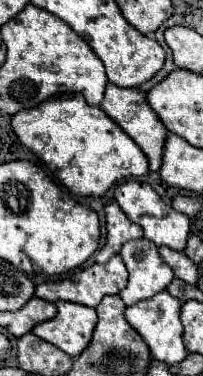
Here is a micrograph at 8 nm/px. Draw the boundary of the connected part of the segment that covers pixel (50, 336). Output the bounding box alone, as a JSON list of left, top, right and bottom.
[33,301,97,357]

